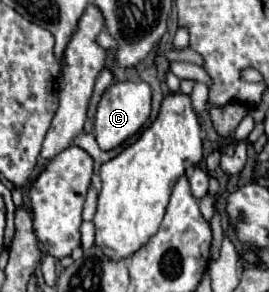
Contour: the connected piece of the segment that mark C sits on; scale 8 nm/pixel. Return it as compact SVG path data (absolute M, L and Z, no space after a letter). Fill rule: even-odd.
M124 81L124 83L114 83L100 99L96 119L94 119L94 137L100 145L102 151L116 149L122 145L126 139L136 135L142 125L148 121L152 111L152 93L150 85L144 81Z

